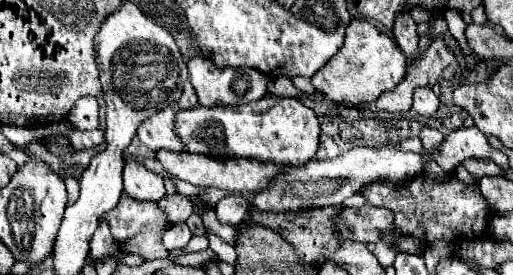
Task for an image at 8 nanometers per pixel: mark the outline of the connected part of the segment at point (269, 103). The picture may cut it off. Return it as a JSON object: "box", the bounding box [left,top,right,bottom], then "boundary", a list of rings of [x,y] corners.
{"box":[175,94,319,166],"boundary":[[[271,94],[241,106],[193,106],[189,110],[179,110],[175,114],[175,130],[181,142],[185,142],[187,154],[213,154],[213,158],[257,158],[261,162],[273,162],[281,166],[303,166],[309,160],[315,160],[319,146],[319,120],[315,112],[303,106],[297,98],[281,98]]]}

